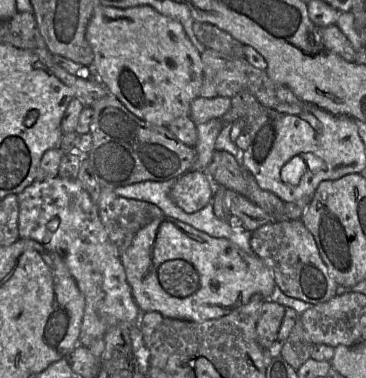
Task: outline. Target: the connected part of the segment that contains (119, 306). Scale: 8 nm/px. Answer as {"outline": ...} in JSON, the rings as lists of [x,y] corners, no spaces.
{"outline":[[[56,176],[34,181],[17,198],[19,238],[35,240],[47,250],[60,254],[84,297],[79,344],[87,347],[120,322],[130,327],[139,323],[140,309],[127,283],[121,252],[108,237],[99,217],[98,205],[93,203],[77,178]]]}

